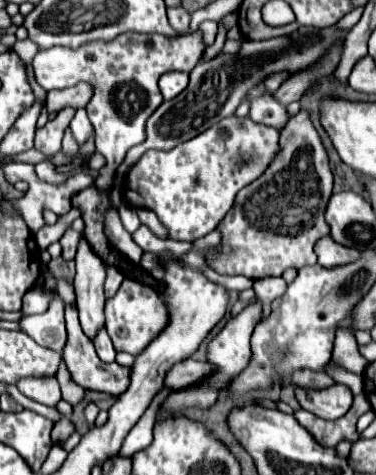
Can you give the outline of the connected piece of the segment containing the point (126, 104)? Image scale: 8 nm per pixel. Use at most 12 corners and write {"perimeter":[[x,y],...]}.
{"perimeter":[[199,31],[121,33],[33,59],[37,83],[93,87],[87,115],[109,189],[145,121],[157,81],[191,71]]}

